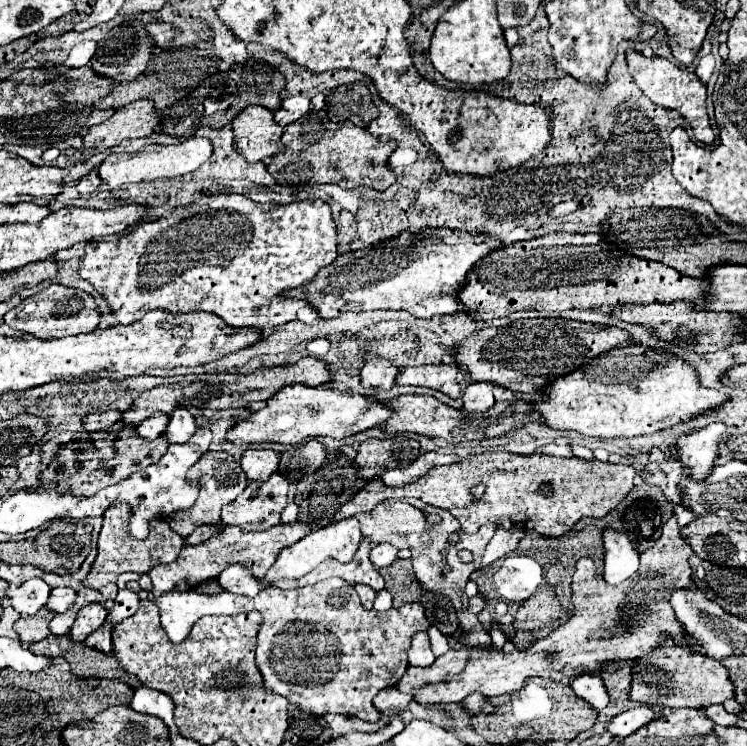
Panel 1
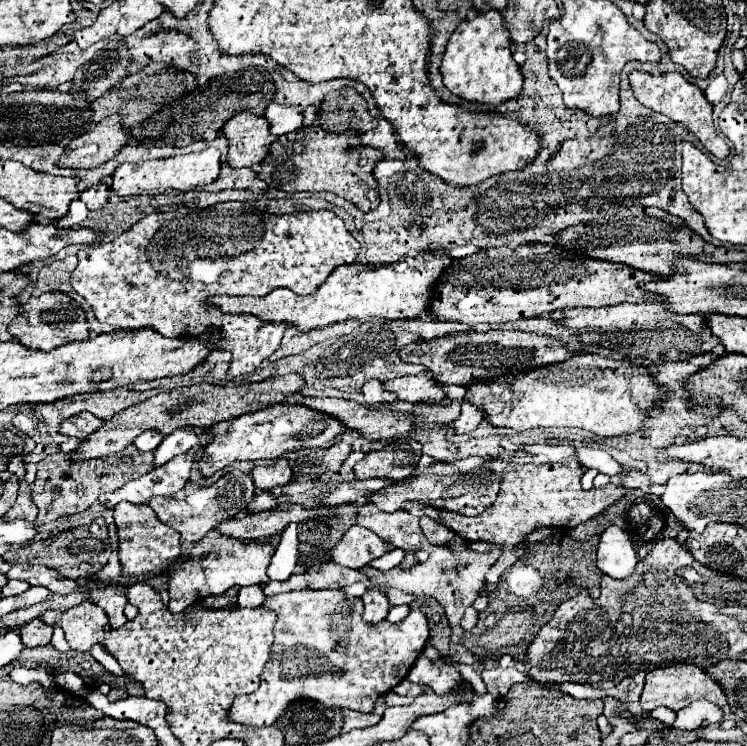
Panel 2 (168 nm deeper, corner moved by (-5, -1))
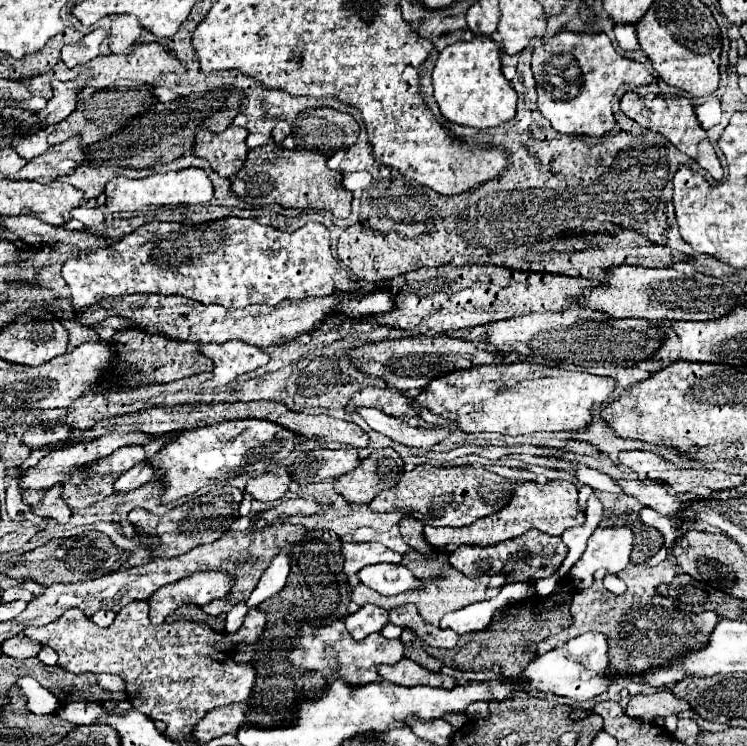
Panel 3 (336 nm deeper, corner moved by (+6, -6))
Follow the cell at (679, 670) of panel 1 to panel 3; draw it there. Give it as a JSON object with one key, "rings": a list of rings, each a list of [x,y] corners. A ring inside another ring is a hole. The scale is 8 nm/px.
{"rings":[[[661,690],[655,694],[639,694],[635,696],[629,706],[627,714],[637,720],[653,720],[653,718],[667,718],[667,716],[679,716],[689,712],[689,704],[685,700],[673,696],[671,690]]]}

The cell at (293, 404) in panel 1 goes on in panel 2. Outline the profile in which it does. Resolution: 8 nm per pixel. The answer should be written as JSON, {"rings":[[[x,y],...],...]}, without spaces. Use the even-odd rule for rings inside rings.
{"rings":[[[274,403],[258,411],[250,411],[236,419],[218,423],[212,427],[214,439],[206,445],[200,459],[202,475],[210,477],[214,471],[226,467],[232,461],[246,459],[278,459],[286,451],[298,451],[306,447],[322,447],[346,431],[344,423],[332,415],[320,413],[306,405]]]}

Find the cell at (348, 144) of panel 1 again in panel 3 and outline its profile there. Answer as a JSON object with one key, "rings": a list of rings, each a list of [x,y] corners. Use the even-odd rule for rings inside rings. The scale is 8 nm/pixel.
{"rings":[[[267,144],[249,150],[243,168],[231,180],[231,192],[251,206],[279,204],[283,208],[315,208],[329,210],[337,218],[347,218],[351,212],[351,192],[341,186],[341,174],[327,168],[327,158],[319,152],[283,150],[277,144]]]}

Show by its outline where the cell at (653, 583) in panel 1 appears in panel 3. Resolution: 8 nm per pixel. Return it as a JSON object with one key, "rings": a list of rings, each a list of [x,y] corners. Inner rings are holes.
{"rings":[[[669,560],[661,562],[655,568],[649,568],[647,564],[629,564],[623,572],[621,572],[621,580],[625,580],[625,584],[629,586],[627,592],[623,596],[613,596],[603,588],[601,580],[595,580],[591,588],[587,588],[585,592],[577,592],[571,600],[571,626],[565,628],[563,632],[545,638],[539,646],[537,646],[537,654],[545,654],[553,648],[559,648],[561,644],[565,644],[567,640],[571,640],[573,636],[579,636],[583,632],[609,632],[609,644],[613,648],[613,664],[621,664],[621,660],[629,660],[633,666],[637,668],[647,668],[649,664],[657,664],[657,660],[669,660],[669,656],[677,656],[677,652],[689,652],[689,648],[701,648],[701,644],[705,644],[705,640],[709,638],[709,632],[713,632],[717,620],[721,620],[721,616],[717,616],[715,612],[699,612],[699,614],[681,614],[673,602],[665,596],[657,594],[659,584],[667,584],[671,582],[675,576],[675,568]]]}

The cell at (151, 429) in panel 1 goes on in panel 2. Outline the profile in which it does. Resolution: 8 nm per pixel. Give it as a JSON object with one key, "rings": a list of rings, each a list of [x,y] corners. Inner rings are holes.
{"rings":[[[144,431],[144,433],[140,433],[140,435],[136,437],[134,445],[136,445],[140,451],[152,451],[152,449],[156,449],[156,447],[162,443],[162,439],[164,439],[164,435],[162,435],[160,431]]]}

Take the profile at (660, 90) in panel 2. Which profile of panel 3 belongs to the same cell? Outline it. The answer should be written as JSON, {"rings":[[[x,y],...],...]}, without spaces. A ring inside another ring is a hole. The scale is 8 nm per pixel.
{"rings":[[[627,92],[623,98],[621,98],[621,110],[627,118],[635,120],[639,126],[651,130],[651,132],[657,132],[657,134],[663,134],[675,148],[679,148],[683,154],[687,154],[691,160],[695,160],[703,170],[707,170],[711,174],[711,178],[715,182],[723,180],[723,168],[717,160],[717,154],[707,138],[707,132],[701,128],[697,116],[695,116],[695,110],[689,102],[689,98],[683,98],[683,96],[657,96],[653,100],[649,98],[641,98],[637,96],[635,92]]]}

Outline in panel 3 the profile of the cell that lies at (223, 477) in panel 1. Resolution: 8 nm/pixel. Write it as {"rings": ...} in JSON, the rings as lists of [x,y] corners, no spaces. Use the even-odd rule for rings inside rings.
{"rings":[[[225,484],[215,486],[211,492],[193,498],[191,502],[185,502],[183,506],[177,506],[173,510],[169,510],[163,516],[155,516],[147,510],[135,508],[129,512],[129,522],[137,528],[137,534],[141,536],[157,536],[161,540],[161,544],[153,550],[155,558],[173,558],[179,554],[189,552],[195,546],[201,544],[211,544],[217,538],[221,538],[233,524],[235,518],[239,518],[239,504],[243,500],[243,494],[235,488]]]}

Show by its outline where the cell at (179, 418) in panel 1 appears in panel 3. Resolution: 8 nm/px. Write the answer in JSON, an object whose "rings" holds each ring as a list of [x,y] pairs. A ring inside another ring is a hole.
{"rings":[[[143,462],[143,464],[139,464],[137,468],[133,468],[133,470],[125,472],[125,474],[121,474],[121,476],[117,478],[117,482],[115,482],[115,494],[131,492],[131,490],[135,490],[135,488],[139,488],[139,486],[143,486],[143,484],[155,480],[155,478],[157,478],[157,472],[151,470],[151,468],[147,468],[147,464]]]}

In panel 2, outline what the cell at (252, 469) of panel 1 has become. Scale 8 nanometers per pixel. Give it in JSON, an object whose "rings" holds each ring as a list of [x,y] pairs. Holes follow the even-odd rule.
{"rings":[[[276,459],[270,465],[258,465],[252,469],[252,479],[258,489],[274,489],[274,487],[284,487],[292,477],[290,465],[286,459]]]}

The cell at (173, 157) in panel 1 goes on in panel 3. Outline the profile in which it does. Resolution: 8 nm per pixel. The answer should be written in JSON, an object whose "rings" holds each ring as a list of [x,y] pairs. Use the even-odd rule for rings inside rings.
{"rings":[[[187,168],[187,170],[179,170],[179,172],[153,174],[143,180],[129,180],[125,176],[117,176],[111,182],[107,182],[105,194],[107,194],[107,208],[111,212],[137,212],[147,206],[161,208],[161,206],[207,204],[213,198],[213,186],[203,170]]]}

